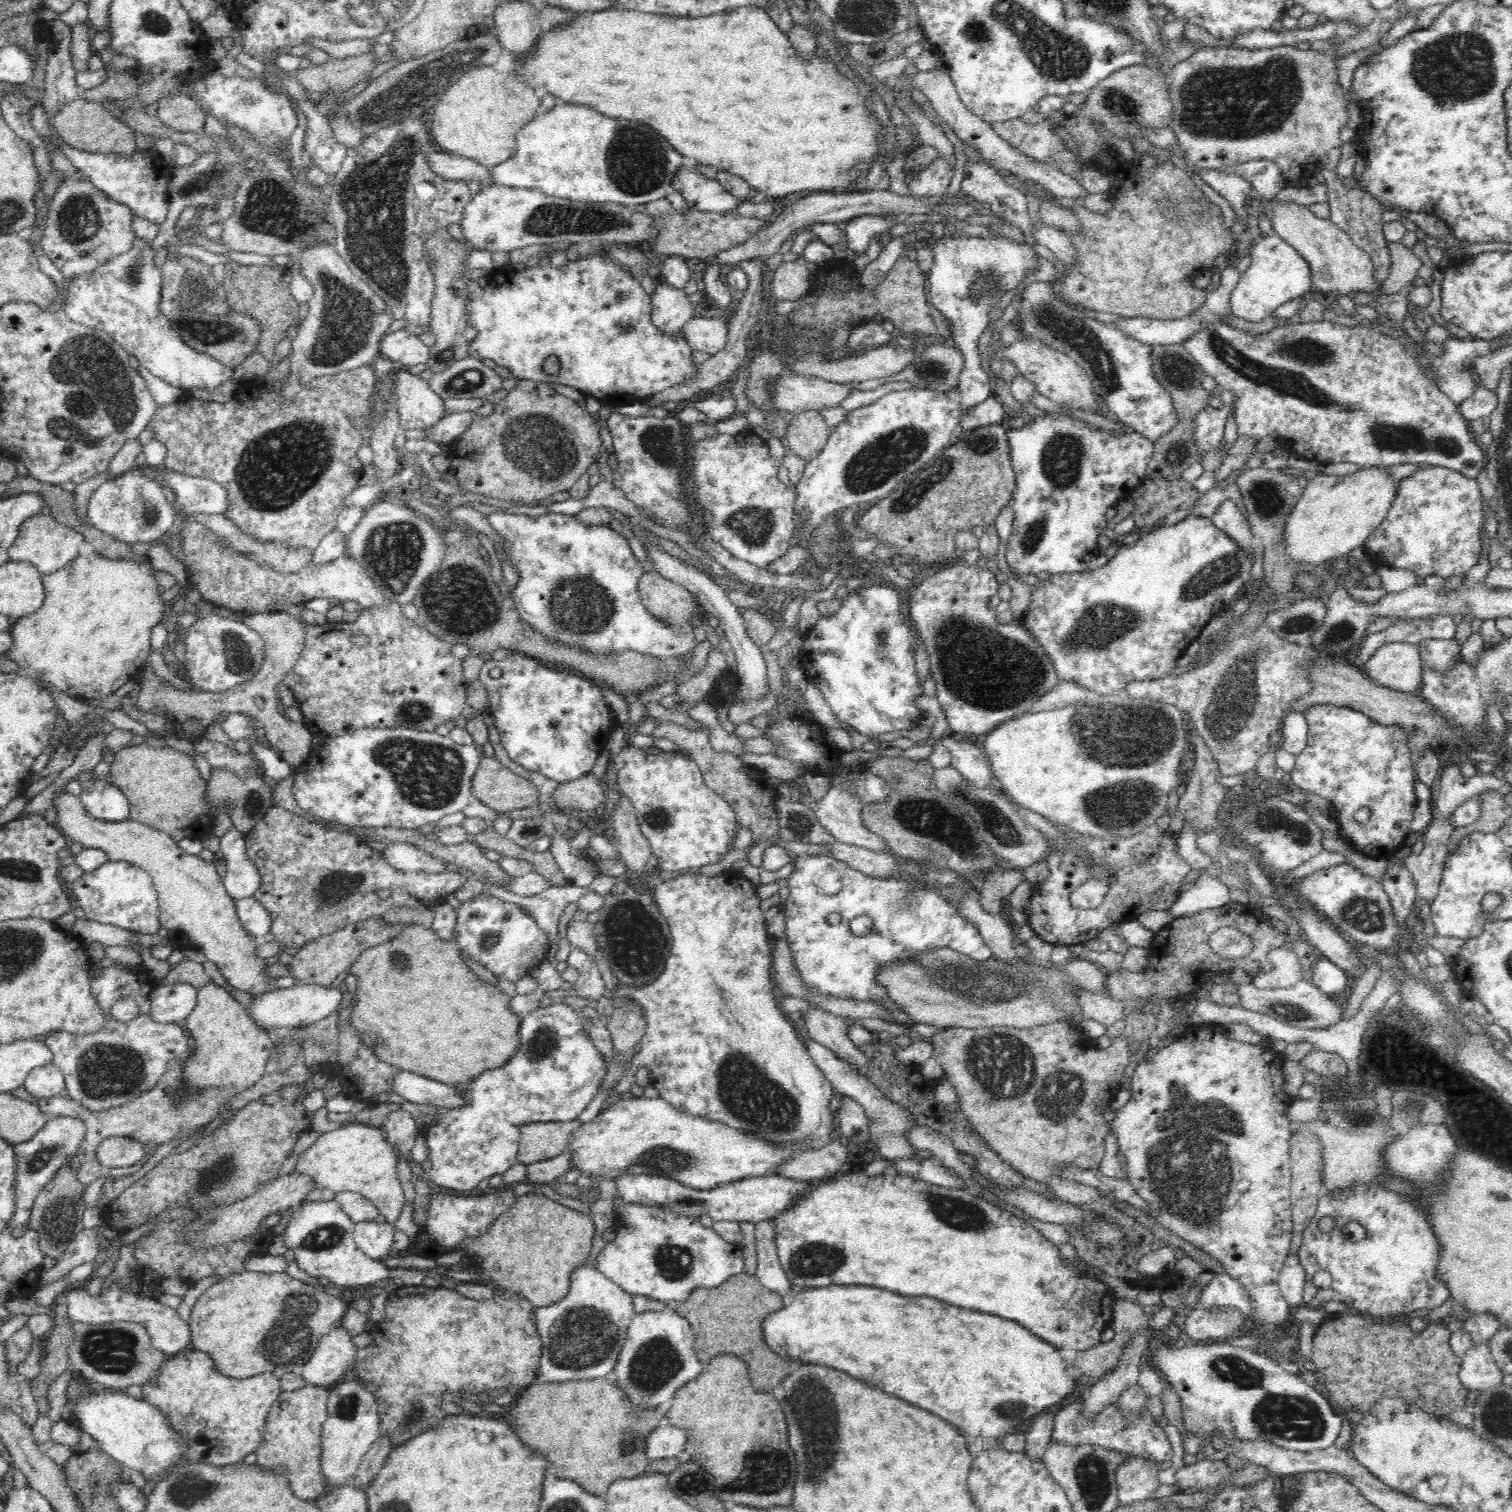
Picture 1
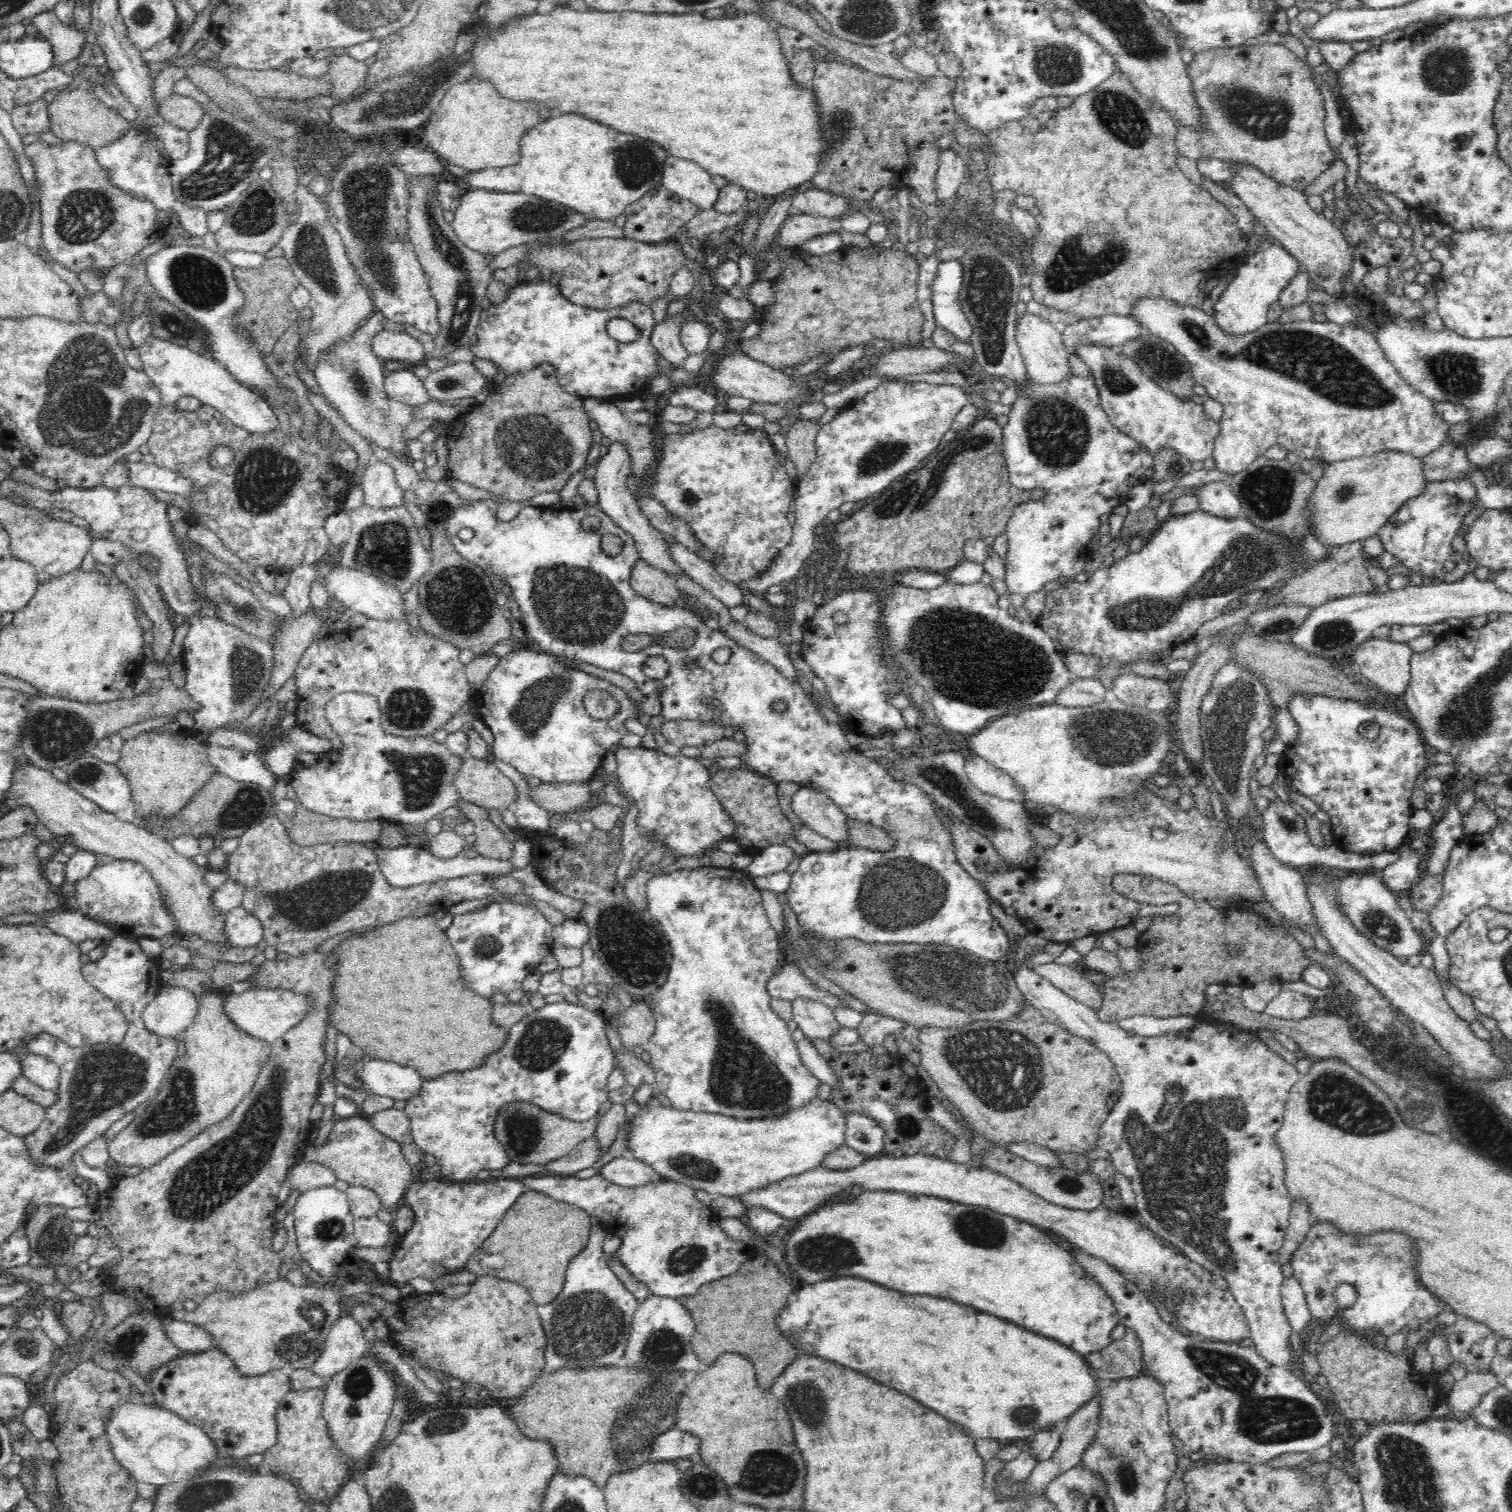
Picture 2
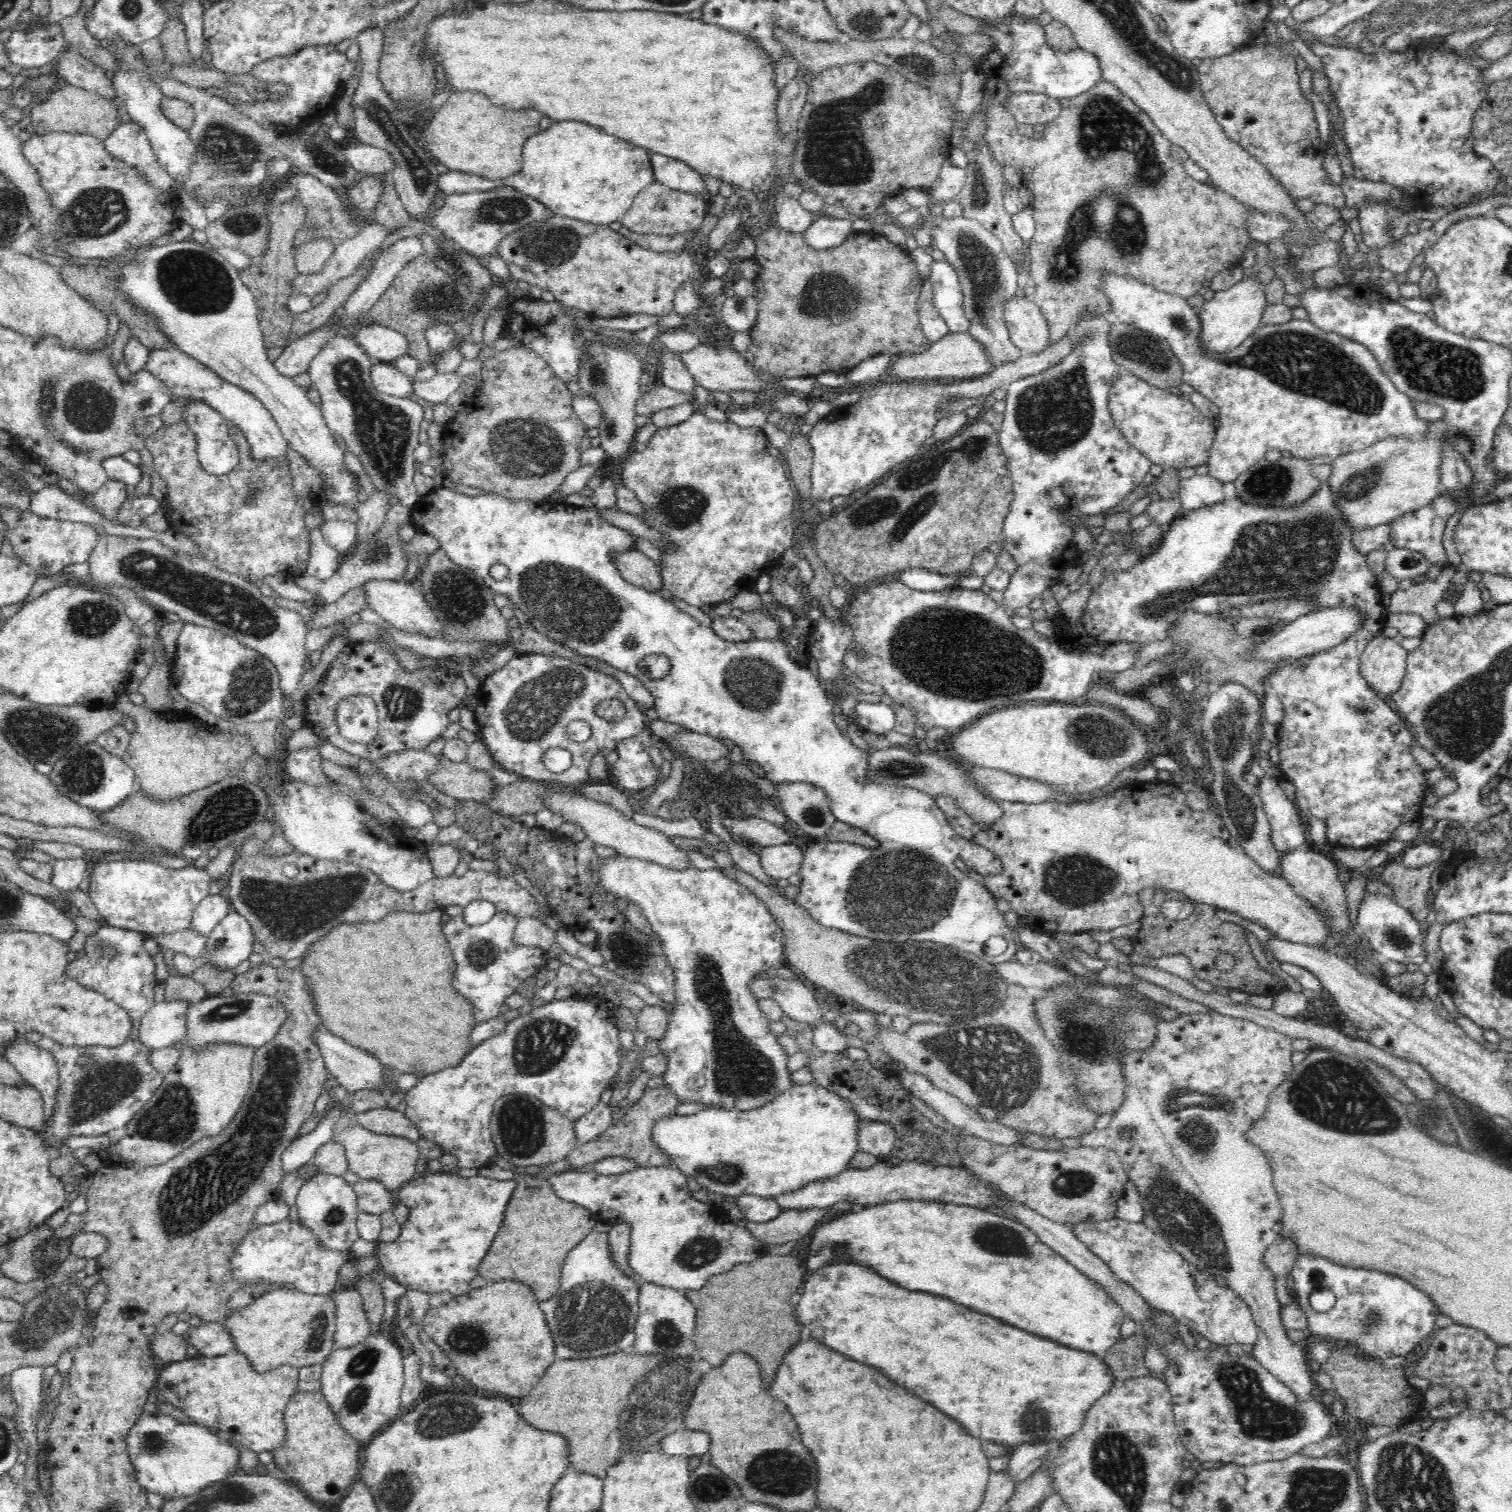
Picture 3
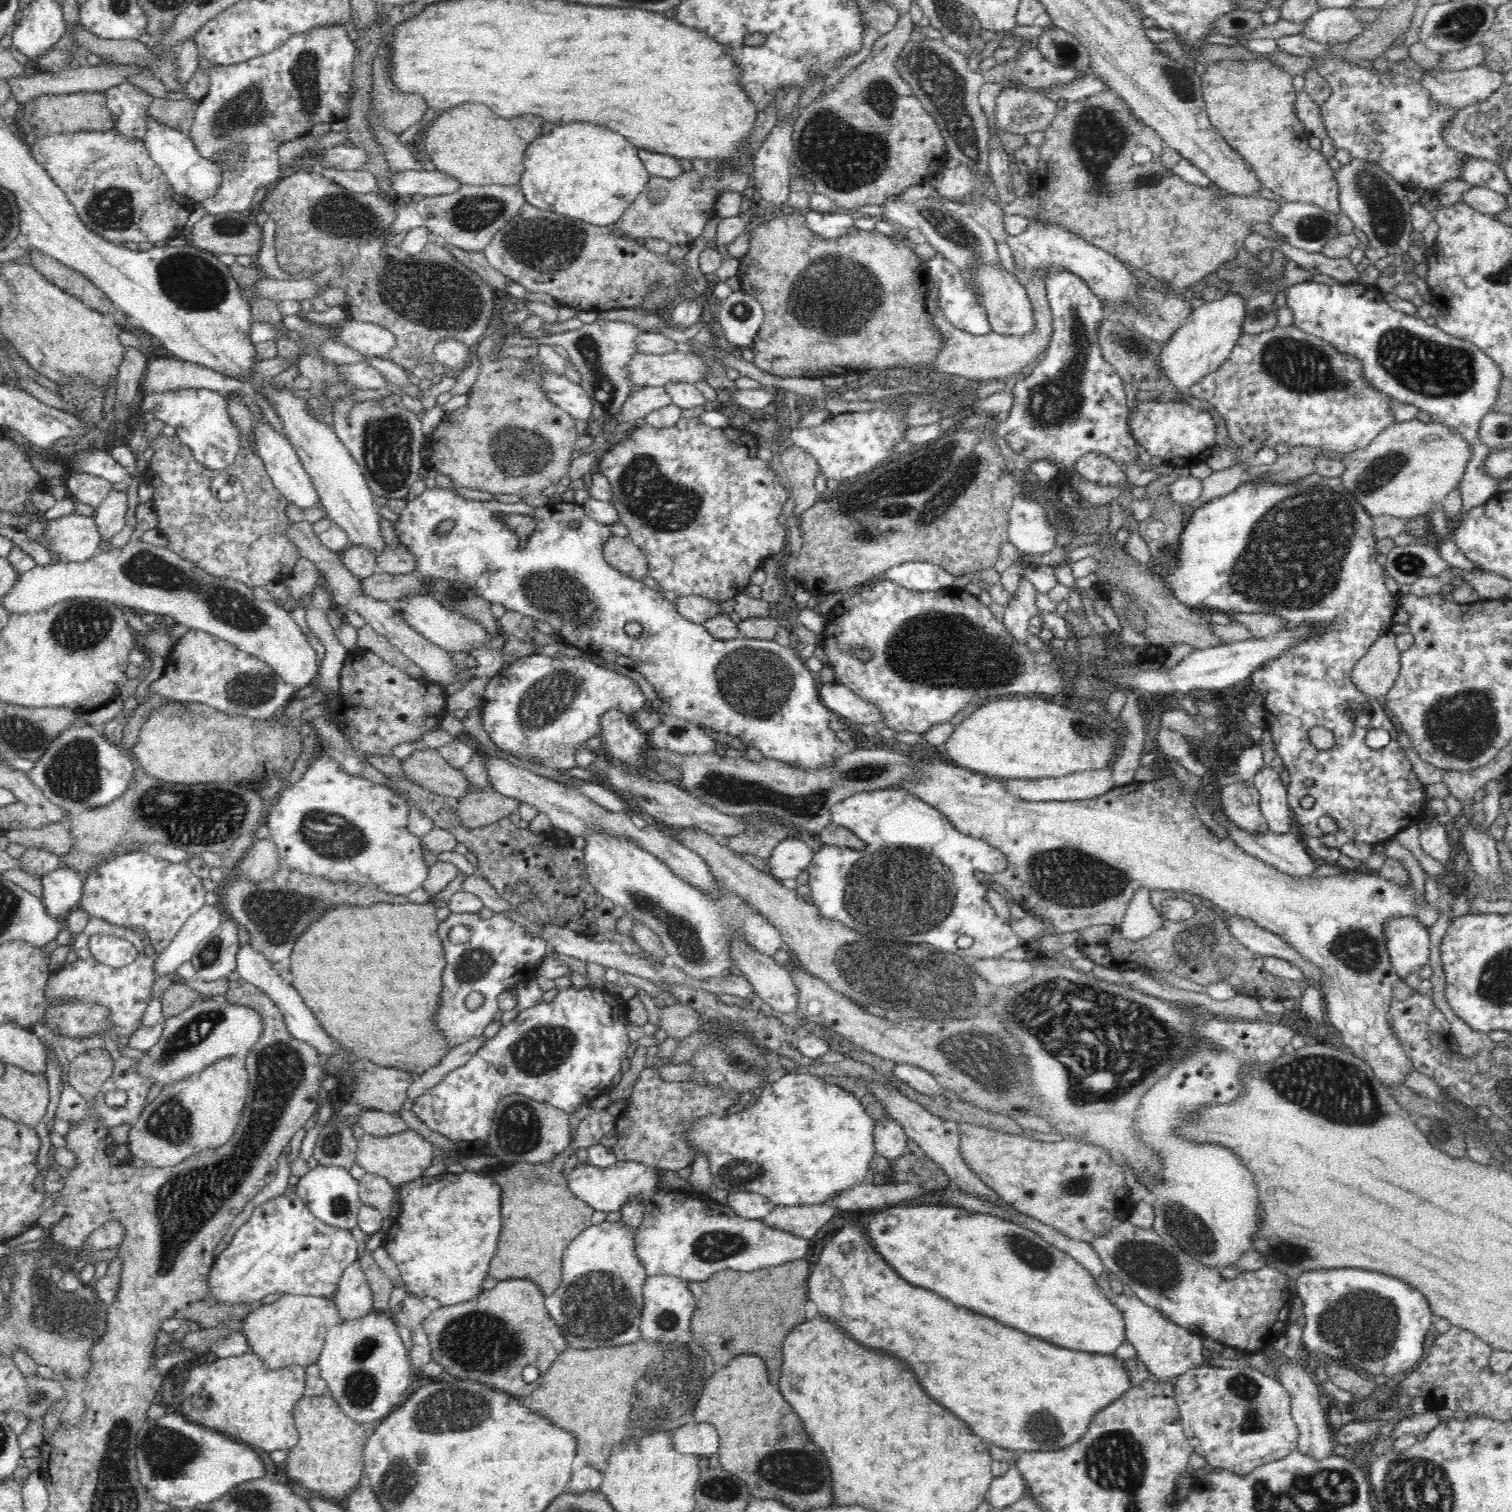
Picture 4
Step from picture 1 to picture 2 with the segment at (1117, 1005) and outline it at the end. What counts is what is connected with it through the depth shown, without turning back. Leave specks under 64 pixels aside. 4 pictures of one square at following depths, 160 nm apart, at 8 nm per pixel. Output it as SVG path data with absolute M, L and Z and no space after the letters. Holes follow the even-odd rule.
M1038 964L1032 969L1036 973L1044 975L1052 984L1062 989L1074 1000L1093 1007L1098 1012L1103 1004L1103 993L1099 985L1092 984L1082 973L1081 965L1058 964Z

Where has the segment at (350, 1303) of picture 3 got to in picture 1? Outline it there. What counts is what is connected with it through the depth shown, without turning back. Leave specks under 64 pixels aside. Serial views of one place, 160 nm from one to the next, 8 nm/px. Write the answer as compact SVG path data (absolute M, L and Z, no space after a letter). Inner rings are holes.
M335 1326L321 1337L301 1374L306 1385L334 1387L347 1377L357 1347L352 1336L341 1326Z

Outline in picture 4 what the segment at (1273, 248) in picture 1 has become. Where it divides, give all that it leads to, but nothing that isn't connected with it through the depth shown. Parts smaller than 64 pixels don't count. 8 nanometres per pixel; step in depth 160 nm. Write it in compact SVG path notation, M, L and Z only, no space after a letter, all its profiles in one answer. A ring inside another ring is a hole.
M1225 288L1220 298L1205 302L1184 319L1160 354L1162 369L1170 376L1168 379L1172 379L1174 388L1187 391L1192 383L1217 369L1232 354L1240 336L1244 334L1246 299L1244 295Z

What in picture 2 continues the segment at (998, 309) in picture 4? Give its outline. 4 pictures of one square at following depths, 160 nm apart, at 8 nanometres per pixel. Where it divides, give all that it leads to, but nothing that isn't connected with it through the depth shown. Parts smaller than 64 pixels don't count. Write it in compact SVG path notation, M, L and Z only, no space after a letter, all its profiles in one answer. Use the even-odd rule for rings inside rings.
M1026 311L1023 316L1017 318L1016 340L1029 382L1037 386L1056 386L1074 376L1070 368L1070 351L1064 345L1060 326L1052 325L1042 316L1037 316L1037 313L1032 314Z

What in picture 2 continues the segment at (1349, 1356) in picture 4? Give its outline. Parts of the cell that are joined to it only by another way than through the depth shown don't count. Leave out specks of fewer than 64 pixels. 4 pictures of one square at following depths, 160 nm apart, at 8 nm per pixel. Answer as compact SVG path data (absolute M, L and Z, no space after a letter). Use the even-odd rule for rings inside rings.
M1316 1221L1313 1225L1311 1225L1311 1229L1309 1233L1306 1235L1306 1238L1302 1241L1302 1244L1293 1252L1292 1259L1290 1260L1291 1267L1293 1268L1293 1275L1300 1281L1302 1288L1304 1289L1304 1294L1309 1306L1309 1311L1311 1312L1311 1318L1313 1320L1317 1320L1321 1325L1322 1324L1330 1324L1334 1320L1335 1317L1338 1318L1342 1323L1348 1323L1352 1325L1352 1328L1356 1329L1356 1332L1368 1333L1368 1336L1392 1336L1393 1334L1398 1333L1402 1328L1408 1327L1409 1332L1416 1332L1424 1322L1428 1322L1431 1320L1434 1324L1434 1318L1448 1308L1446 1301L1444 1299L1440 1299L1436 1293L1432 1293L1418 1275L1418 1270L1416 1270L1416 1266L1418 1266L1418 1248L1416 1248L1416 1242L1414 1242L1414 1238L1412 1236L1408 1236L1408 1234L1404 1234L1404 1232L1398 1232L1398 1230L1380 1230L1380 1232L1370 1232L1370 1234L1348 1234L1348 1232L1340 1232L1338 1228L1336 1228L1336 1224L1334 1222L1325 1221ZM1342 1283L1348 1283L1352 1286L1356 1287L1358 1291L1358 1300L1356 1300L1356 1304L1352 1306L1352 1308L1348 1308L1348 1310L1344 1310L1343 1308L1339 1308L1337 1306L1337 1302L1335 1299L1335 1290Z

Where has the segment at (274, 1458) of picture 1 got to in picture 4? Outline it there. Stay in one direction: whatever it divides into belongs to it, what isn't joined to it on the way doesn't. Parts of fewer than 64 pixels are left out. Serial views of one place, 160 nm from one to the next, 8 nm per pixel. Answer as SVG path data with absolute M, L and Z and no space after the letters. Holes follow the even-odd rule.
M329 1394L303 1397L292 1414L300 1440L286 1454L284 1480L296 1480L305 1493L326 1501L348 1496L364 1474L363 1450L368 1440L364 1425L350 1420Z

